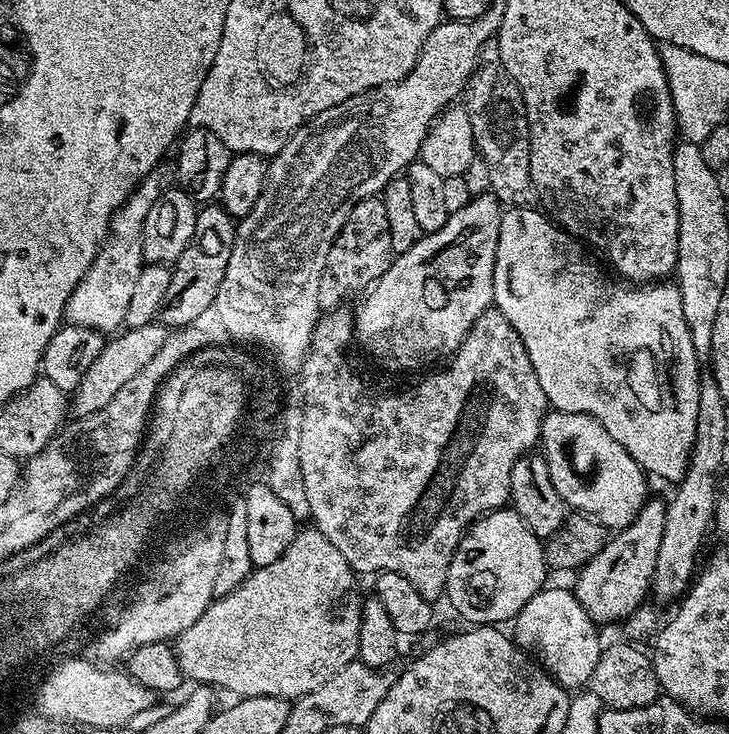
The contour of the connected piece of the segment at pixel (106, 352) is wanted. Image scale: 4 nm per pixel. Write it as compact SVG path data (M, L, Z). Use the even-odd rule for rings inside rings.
M153 322L113 335L105 343L102 354L98 354L98 358L94 358L94 366L90 366L86 378L82 378L76 391L71 393L71 415L79 418L102 410L102 406L106 406L106 402L110 402L110 398L114 398L114 394L118 394L118 390L122 390L122 386L126 386L126 382L130 382L130 378L134 378L134 374L138 374L138 370L142 370L142 366L149 364L150 358L154 358L154 353L160 349L162 342L166 342L168 333L169 329L165 328L163 324Z

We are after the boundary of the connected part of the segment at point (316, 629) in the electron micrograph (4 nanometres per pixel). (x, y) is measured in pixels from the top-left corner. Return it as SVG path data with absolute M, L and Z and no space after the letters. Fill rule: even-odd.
M308 526L305 532L304 529L297 531L294 542L290 542L290 546L286 546L286 554L282 554L282 558L278 558L278 562L270 562L270 566L265 568L253 568L251 574L246 578L246 582L242 582L242 586L235 588L228 596L213 599L206 614L202 614L202 618L198 618L198 622L194 622L194 626L190 626L180 636L175 637L174 647L182 674L189 681L196 680L192 682L199 682L204 686L213 686L218 690L225 688L226 691L233 692L233 697L236 698L277 696L280 699L295 702L301 696L318 690L318 686L322 686L322 682L326 682L326 678L338 674L338 670L342 670L342 666L352 663L358 657L362 595L360 596L360 588L356 585L356 580L358 580L357 573L352 571L346 558L342 558L342 553L330 543L330 538L326 538L326 534L322 534L315 526Z

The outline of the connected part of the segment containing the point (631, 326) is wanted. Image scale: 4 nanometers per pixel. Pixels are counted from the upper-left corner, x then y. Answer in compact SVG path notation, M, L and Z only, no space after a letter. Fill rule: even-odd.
M539 207L508 208L500 217L498 230L498 254L494 262L494 307L506 318L506 322L510 322L514 330L518 330L526 346L526 354L530 354L534 374L538 374L538 382L553 409L588 413L606 428L607 433L615 441L622 444L622 449L626 450L626 453L634 458L646 473L661 476L664 480L672 480L671 482L679 482L684 479L684 472L688 469L690 449L696 437L702 371L694 354L694 342L690 342L690 330L686 326L686 318L682 318L682 294L672 282L653 282L643 286L604 289L604 276L600 273L599 266L584 251L586 248L581 241L565 232Z

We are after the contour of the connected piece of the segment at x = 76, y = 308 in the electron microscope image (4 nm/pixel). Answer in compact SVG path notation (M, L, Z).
M156 170L151 172L113 214L108 224L108 239L66 302L64 320L67 323L86 326L101 334L115 333L123 325L126 309L130 306L130 293L134 291L138 274L146 263L142 254L142 230L146 226L146 214L150 214L150 206L158 202L166 187L166 181L160 174Z

